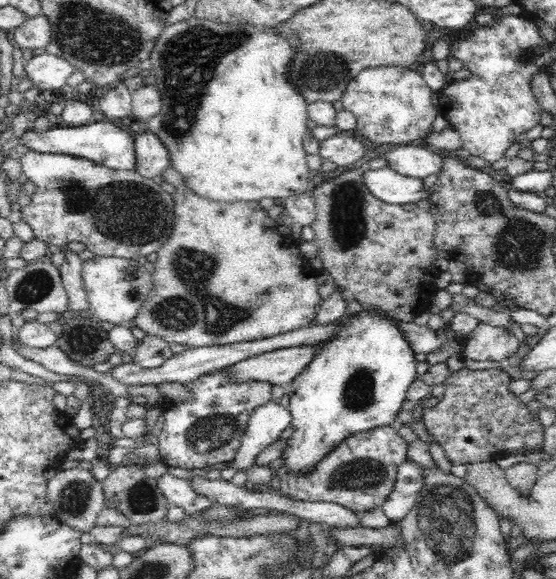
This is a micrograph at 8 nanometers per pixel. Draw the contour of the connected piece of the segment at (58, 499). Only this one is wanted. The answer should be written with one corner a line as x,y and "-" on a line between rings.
79,467
57,470
53,478
47,480
47,500
52,503
53,514
60,523
76,528
76,531
90,532
95,526
99,512
105,507
105,493
102,482
90,470

